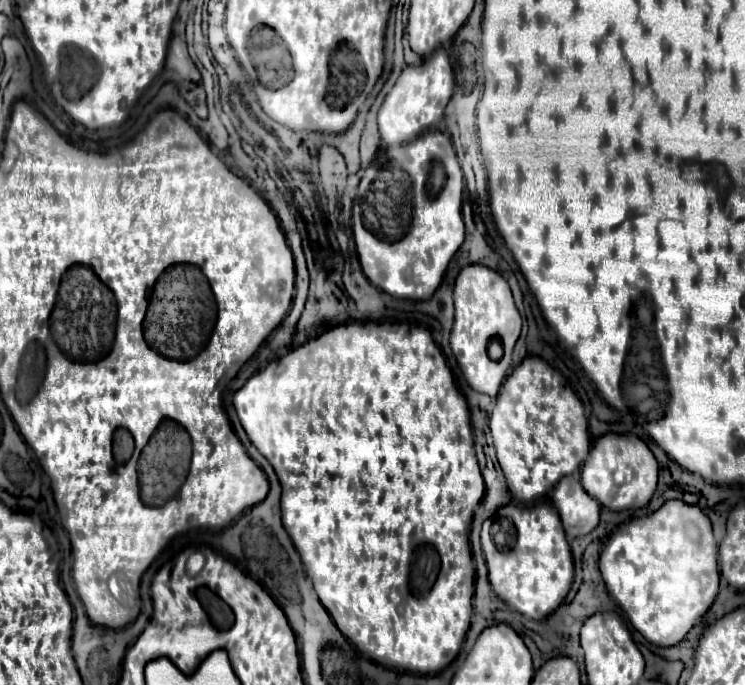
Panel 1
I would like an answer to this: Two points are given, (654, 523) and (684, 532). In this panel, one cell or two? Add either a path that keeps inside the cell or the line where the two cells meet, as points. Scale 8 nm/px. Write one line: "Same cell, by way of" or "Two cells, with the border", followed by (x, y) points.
Same cell, by way of (676, 521)

